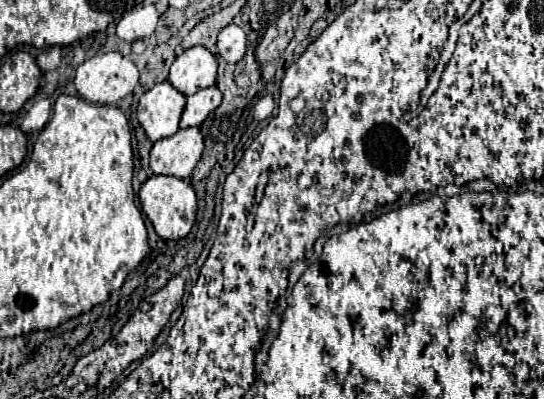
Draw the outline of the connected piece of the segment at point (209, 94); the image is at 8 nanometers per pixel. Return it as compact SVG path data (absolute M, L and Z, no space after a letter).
M206 87L186 97L186 105L180 117L180 127L184 129L184 127L202 125L202 121L220 105L220 101L222 101L222 93L218 91L218 87Z

